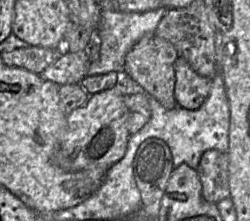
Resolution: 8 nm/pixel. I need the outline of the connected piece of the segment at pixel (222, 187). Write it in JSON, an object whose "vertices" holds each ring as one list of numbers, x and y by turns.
{"vertices":[[208,150,200,159,196,170,202,195,210,203,217,204,230,197,228,163,228,153,218,150]]}

